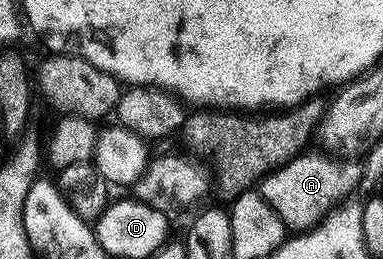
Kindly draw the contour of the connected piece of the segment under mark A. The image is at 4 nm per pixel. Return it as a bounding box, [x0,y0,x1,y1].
[258,155,364,234]

